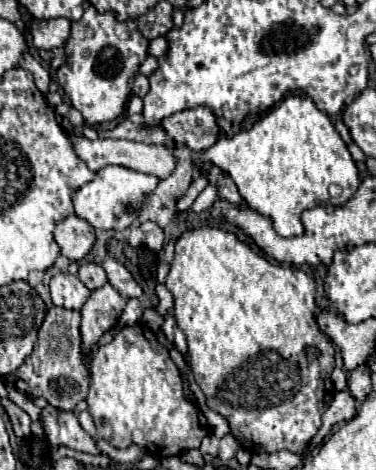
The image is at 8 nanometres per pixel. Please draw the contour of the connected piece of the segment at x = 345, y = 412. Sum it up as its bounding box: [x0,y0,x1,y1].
[312,390,356,444]

